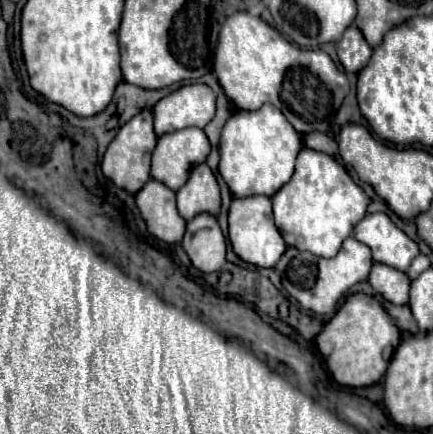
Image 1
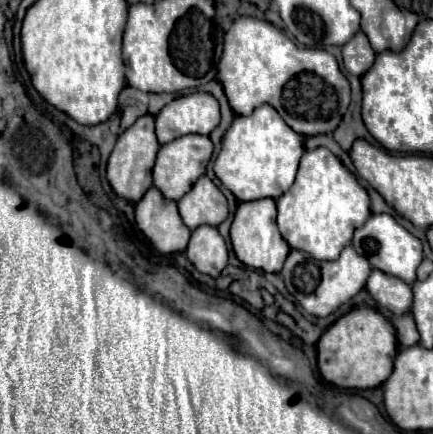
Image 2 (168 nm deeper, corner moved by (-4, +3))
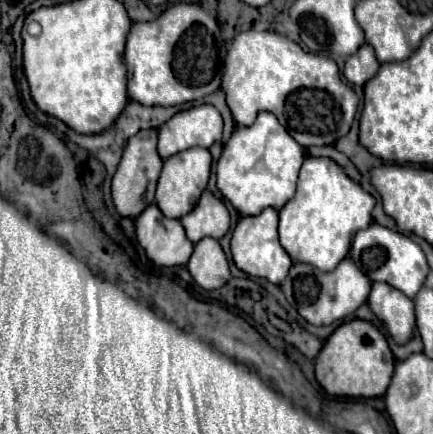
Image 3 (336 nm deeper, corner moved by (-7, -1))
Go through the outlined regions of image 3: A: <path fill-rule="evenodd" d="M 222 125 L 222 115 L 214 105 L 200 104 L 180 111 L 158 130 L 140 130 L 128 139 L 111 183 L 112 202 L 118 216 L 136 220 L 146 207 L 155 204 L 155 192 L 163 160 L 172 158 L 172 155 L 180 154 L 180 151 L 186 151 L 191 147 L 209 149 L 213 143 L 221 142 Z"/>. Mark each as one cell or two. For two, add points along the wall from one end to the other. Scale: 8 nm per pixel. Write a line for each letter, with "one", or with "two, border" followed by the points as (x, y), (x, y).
A: two, border (157, 130), (156, 150), (163, 159)

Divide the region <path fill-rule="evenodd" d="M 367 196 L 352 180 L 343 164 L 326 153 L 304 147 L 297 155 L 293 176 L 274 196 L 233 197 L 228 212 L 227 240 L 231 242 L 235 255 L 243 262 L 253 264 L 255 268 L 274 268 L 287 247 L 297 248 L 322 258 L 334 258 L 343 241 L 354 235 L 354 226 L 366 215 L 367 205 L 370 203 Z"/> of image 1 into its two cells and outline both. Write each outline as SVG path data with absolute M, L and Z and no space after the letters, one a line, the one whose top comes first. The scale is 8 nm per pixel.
M304 147L297 155L289 182L270 197L274 224L287 247L322 258L334 258L343 241L354 235L354 226L366 215L370 203L367 196L343 164L326 153Z
M233 197L232 201L228 212L229 237L227 240L231 242L233 252L243 262L253 264L255 268L274 268L281 255L286 252L287 244L278 228L275 227L270 197Z

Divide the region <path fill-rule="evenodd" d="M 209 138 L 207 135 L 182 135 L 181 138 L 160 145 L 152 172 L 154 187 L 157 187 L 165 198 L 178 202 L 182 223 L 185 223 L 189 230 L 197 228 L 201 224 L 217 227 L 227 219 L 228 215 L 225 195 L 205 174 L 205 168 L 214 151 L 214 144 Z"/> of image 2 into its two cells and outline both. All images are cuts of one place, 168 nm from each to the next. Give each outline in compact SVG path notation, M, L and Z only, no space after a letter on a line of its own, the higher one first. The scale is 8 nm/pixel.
M182 135L181 138L173 139L169 143L160 145L156 155L156 163L153 168L152 178L154 187L157 187L163 196L178 202L182 195L193 188L193 185L205 174L209 159L213 155L214 144L207 135Z
M206 174L178 200L182 223L189 230L208 224L217 227L227 219L228 206L225 195Z

